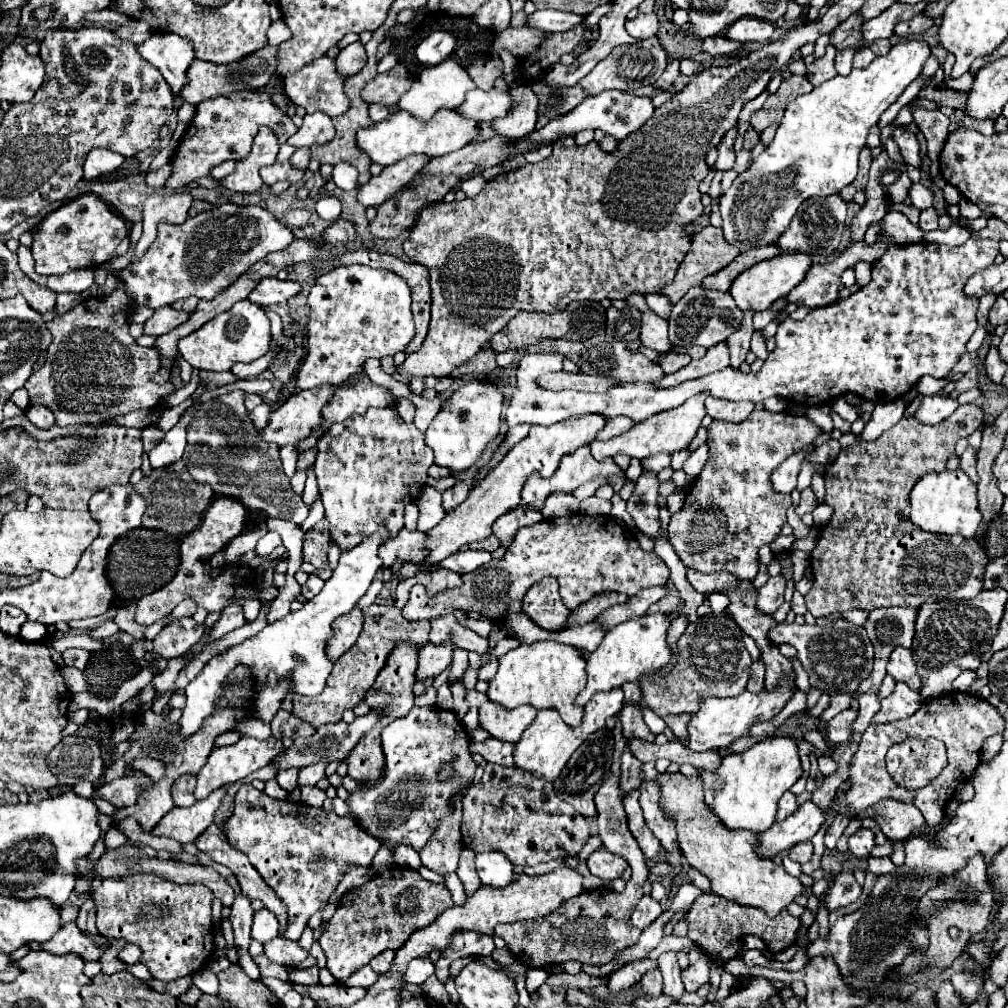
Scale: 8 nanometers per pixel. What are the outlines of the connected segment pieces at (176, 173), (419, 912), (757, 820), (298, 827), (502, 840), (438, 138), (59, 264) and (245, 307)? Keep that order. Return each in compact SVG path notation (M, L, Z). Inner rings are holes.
M243 90L201 102L191 126L179 142L177 154L173 158L173 176L165 186L169 190L183 190L187 184L205 176L205 170L211 170L225 160L241 160L241 156L249 154L259 126L269 126L269 130L279 138L279 144L285 144L287 138L297 132L293 120L281 108L277 108L271 102L271 96L265 92Z
M391 868L375 874L369 882L345 892L337 912L329 920L329 926L319 940L327 956L327 970L337 980L349 978L383 950L399 950L415 930L429 926L453 906L451 892L445 884L431 884L415 870Z
M767 738L755 744L747 752L721 758L721 766L715 772L697 770L685 764L679 770L687 778L701 778L707 808L729 830L763 832L775 822L777 802L801 776L801 762L797 754L797 742L791 738Z
M243 784L235 794L235 810L223 826L223 832L229 844L249 858L253 868L287 904L289 924L285 930L285 938L289 940L299 940L301 932L307 926L307 920L327 904L329 896L339 886L341 878L347 872L347 866L371 866L373 856L381 848L381 842L373 840L373 836L365 836L365 832L361 832L361 828L357 828L357 824L353 824L353 820L349 820L347 816L337 816L333 810L327 812L323 808L313 808L301 802L273 800L265 792L255 790L251 784Z
M487 764L479 784L473 784L463 798L463 846L473 852L501 852L515 866L535 866L539 862L549 862L557 858L577 856L589 838L589 822L571 804L559 800L553 786L547 780L533 780L533 788L525 788L525 780L513 772L513 768Z
M441 108L433 114L433 118L427 124L421 124L419 120L413 120L413 116L409 116L407 112L397 110L389 120L373 124L369 128L361 128L361 132L357 132L357 144L363 152L369 154L369 158L375 164L389 166L411 154L425 154L429 158L449 154L473 142L477 136L479 136L479 124L475 120L461 116L457 110Z
M83 194L77 200L47 214L33 232L31 254L37 274L65 274L79 268L97 268L113 258L119 242L129 234L125 220L113 212L99 196Z
M243 300L237 302L231 310L217 314L213 320L203 324L193 334L179 340L179 354L197 370L213 370L223 372L231 370L237 362L253 362L269 352L271 342L271 330L269 330L269 318L265 316L263 308Z

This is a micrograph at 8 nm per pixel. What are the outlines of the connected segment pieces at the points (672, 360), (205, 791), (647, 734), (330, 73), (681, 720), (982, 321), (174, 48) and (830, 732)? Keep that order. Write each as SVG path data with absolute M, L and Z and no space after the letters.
M669 352L665 358L661 358L661 368L671 374L671 372L677 372L679 368L687 366L691 362L691 358L687 354L677 354L677 352Z
M243 736L235 746L223 746L223 748L215 748L207 760L207 764L201 768L201 772L197 774L197 786L195 786L195 792L193 796L197 800L203 800L207 798L213 790L219 790L219 788L227 788L239 780L243 780L245 776L249 776L251 772L267 766L277 754L279 750L283 748L283 742L281 740L275 740L275 738L269 738L269 740L257 740L257 738L249 738L249 736Z
M627 704L623 706L621 710L621 724L623 724L623 736L625 738L631 738L631 736L637 736L637 738L645 738L645 740L653 740L655 734L649 730L649 726L643 722L643 716L641 716L641 708L633 706L633 704Z
M321 56L309 64L309 68L303 68L301 72L285 78L285 92L289 100L301 108L305 108L307 114L313 112L325 112L327 116L335 118L347 112L349 98L343 92L343 80L337 76L337 70L333 68L333 60L327 56Z
M667 714L667 716L663 716L665 724L667 724L667 726L671 728L671 732L679 738L679 742L685 742L685 728L687 728L687 724L689 724L689 716L691 716L691 714L677 714L677 716Z
M985 294L981 300L979 300L979 308L977 308L977 322L979 326L987 326L987 314L991 310L991 306L995 304L995 296L993 294Z
M155 32L139 44L137 50L163 74L173 94L179 96L183 86L189 84L187 70L195 60L193 44L189 44L189 40L181 40L181 36L173 36L171 32Z
M847 708L847 710L839 712L833 720L829 720L829 724L827 724L827 742L831 746L847 742L851 738L851 734L853 734L855 718L857 718L857 710Z

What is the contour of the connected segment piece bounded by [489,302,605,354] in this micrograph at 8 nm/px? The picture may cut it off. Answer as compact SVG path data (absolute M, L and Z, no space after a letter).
M573 302L569 308L557 312L557 314L537 314L537 312L519 312L501 332L497 332L489 346L493 352L507 352L507 350L519 350L533 344L539 344L541 340L569 340L569 342L583 342L597 334L605 334L605 308L599 302Z

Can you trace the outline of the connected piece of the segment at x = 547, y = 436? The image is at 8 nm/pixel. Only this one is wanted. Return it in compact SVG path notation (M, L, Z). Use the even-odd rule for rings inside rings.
M577 416L551 426L531 426L527 438L523 438L513 450L509 450L509 454L505 456L505 460L501 460L501 464L497 464L487 472L487 476L469 492L467 500L459 504L453 512L445 514L445 518L427 532L427 538L423 542L423 548L429 552L425 564L439 564L441 560L457 552L461 546L487 538L491 534L493 522L501 514L519 506L521 490L533 472L537 472L541 478L551 478L561 458L565 454L575 452L579 446L593 442L597 432L605 426L605 422L607 420L603 416L581 416L581 418Z

